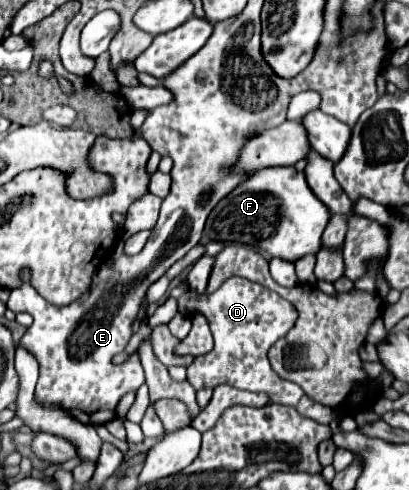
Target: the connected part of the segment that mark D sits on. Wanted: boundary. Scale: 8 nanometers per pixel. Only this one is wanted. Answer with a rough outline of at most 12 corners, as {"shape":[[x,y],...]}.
{"shape":[[229,277],[207,297],[179,297],[207,317],[213,351],[195,357],[195,389],[227,383],[331,423],[269,365],[297,319],[275,291]]}

